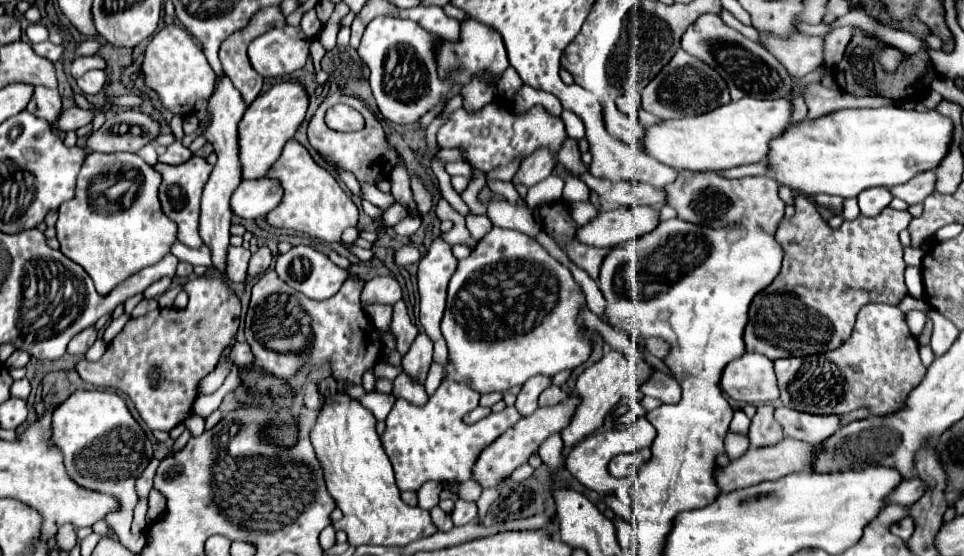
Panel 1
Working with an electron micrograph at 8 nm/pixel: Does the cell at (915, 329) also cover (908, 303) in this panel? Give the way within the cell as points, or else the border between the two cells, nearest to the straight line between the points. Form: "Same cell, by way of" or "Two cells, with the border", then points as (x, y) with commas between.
Two cells, with the border (906, 314), (913, 310), (918, 310), (925, 313)

